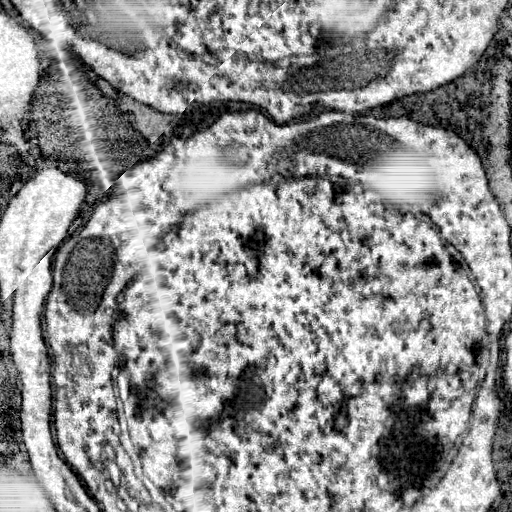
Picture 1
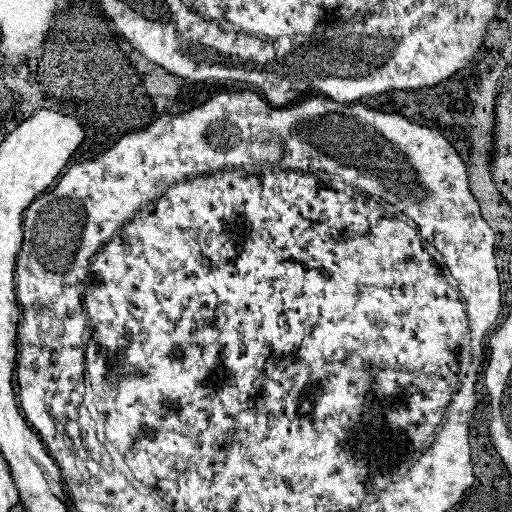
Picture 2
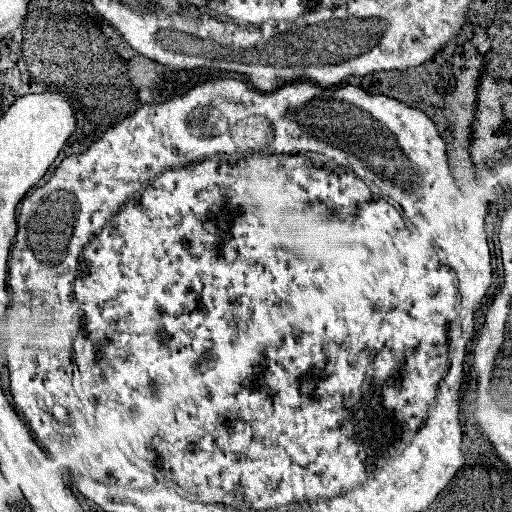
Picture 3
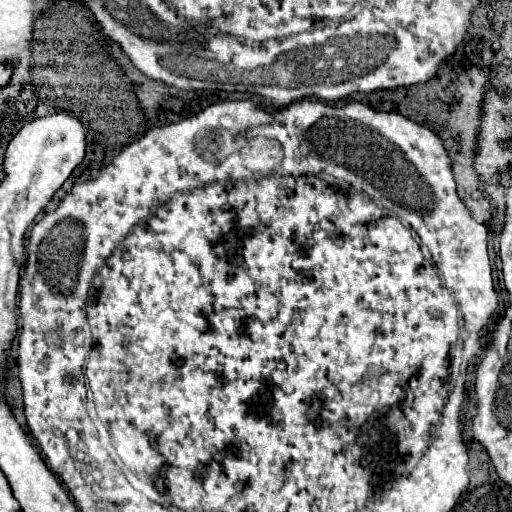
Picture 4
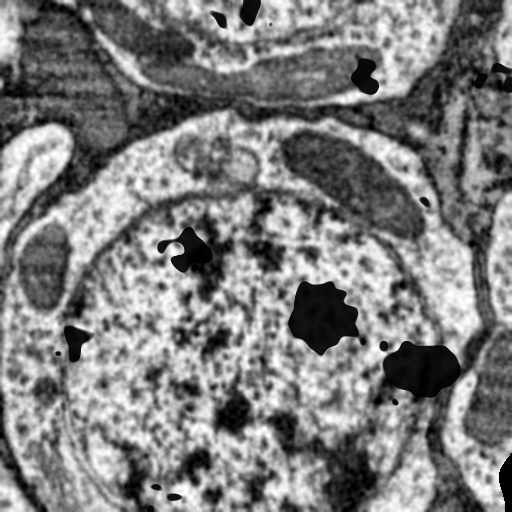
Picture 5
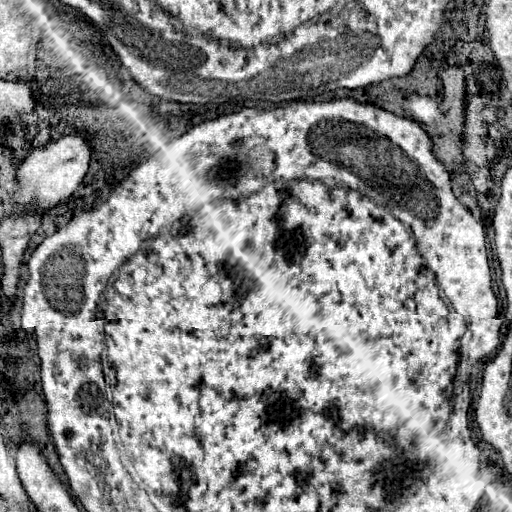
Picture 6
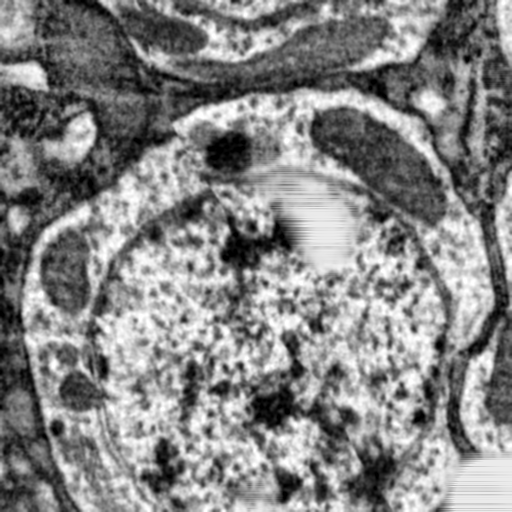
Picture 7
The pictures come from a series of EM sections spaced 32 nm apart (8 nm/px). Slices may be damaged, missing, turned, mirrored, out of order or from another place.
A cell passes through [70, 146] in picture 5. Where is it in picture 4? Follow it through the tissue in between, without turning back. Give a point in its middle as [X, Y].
[39, 160]

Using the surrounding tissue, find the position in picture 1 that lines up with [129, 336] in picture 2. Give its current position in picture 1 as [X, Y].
[157, 369]

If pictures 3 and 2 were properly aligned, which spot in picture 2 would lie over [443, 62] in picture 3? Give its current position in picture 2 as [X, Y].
[458, 82]

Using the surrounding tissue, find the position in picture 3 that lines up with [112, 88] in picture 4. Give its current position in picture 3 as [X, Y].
[106, 64]

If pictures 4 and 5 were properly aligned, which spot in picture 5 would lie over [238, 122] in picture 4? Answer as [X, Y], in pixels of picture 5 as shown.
[216, 131]

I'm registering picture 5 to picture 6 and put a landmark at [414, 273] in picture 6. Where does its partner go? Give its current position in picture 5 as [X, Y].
[395, 289]

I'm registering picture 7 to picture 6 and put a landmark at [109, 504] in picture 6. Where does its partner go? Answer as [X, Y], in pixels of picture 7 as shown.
[96, 496]

